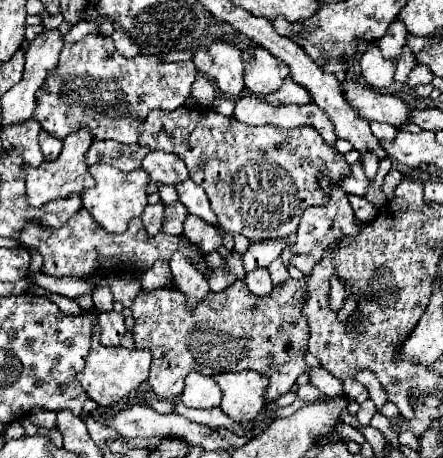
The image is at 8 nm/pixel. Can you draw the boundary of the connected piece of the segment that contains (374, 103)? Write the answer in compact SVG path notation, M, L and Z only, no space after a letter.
M344 82L344 94L356 112L370 122L386 122L392 126L404 126L410 118L410 106L392 94L378 94L356 82Z

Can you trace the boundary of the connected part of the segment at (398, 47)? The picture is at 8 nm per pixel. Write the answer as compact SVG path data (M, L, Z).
M394 20L394 22L390 24L390 28L386 30L386 34L382 36L382 40L378 40L378 48L382 50L382 56L384 56L386 60L398 58L400 52L402 52L402 48L404 48L406 36L408 36L408 32L406 32L404 24L398 22L398 20Z

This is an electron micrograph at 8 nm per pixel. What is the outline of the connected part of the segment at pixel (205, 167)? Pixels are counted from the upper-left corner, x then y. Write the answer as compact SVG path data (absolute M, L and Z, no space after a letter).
M182 106L174 112L152 110L140 128L138 144L182 156L190 178L208 194L218 226L232 236L242 234L250 242L288 238L296 232L306 208L326 204L330 198L318 182L322 170L326 170L330 186L340 186L342 176L350 176L344 156L326 144L312 126L292 130L270 124L248 126L220 116L208 106Z

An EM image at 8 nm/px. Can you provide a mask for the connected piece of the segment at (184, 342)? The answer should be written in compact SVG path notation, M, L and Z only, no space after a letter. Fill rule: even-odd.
M304 276L302 280L288 280L282 288L274 288L272 294L266 298L252 296L244 280L236 280L220 294L212 294L212 292L206 294L206 298L194 310L186 306L186 298L182 296L182 292L176 292L170 288L162 288L154 292L140 292L132 304L132 316L136 320L132 334L134 334L134 342L138 348L152 352L148 384L152 386L156 396L160 396L162 400L178 398L184 388L184 378L190 372L212 376L216 372L242 372L242 370L262 372L268 378L264 404L272 404L282 394L290 392L296 378L304 372L310 372L302 360L304 352L308 350L310 330L308 330L306 320L300 316L300 308L308 296L306 278L308 276Z

